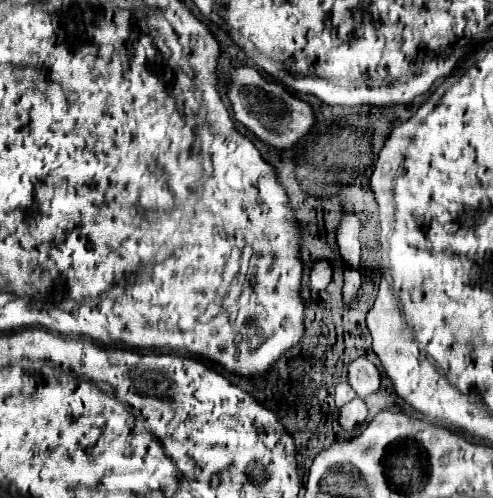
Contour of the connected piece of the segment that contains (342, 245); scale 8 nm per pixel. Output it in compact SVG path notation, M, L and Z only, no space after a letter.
M347 214L347 216L341 218L341 224L337 228L337 244L339 244L339 250L341 250L341 258L351 268L359 268L361 240L355 238L355 216Z

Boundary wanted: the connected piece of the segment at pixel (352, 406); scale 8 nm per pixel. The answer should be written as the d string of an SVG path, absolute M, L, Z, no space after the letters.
M357 396L339 410L339 422L345 430L353 430L367 420L367 414L369 414L369 410L367 410L365 400Z

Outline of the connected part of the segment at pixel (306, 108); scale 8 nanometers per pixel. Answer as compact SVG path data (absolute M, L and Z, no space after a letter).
M241 66L241 68L235 68L235 72L231 72L229 98L233 102L235 120L241 122L259 140L275 146L277 150L293 150L299 144L299 140L309 136L317 126L317 120L309 102L295 98L281 84L267 82L257 70L249 66Z

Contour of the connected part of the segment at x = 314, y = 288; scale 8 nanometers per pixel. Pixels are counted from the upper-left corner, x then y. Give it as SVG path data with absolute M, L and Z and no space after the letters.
M329 262L329 268L313 268L310 279L309 288L311 288L311 292L319 292L319 290L327 288L327 284L333 280L333 264Z

